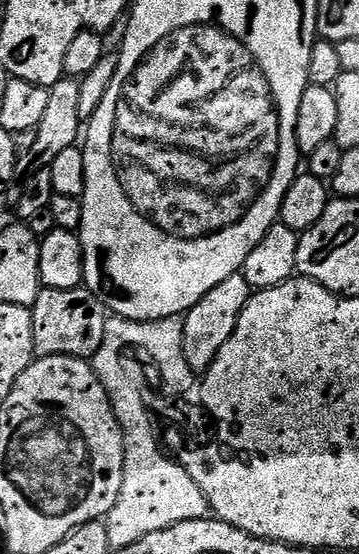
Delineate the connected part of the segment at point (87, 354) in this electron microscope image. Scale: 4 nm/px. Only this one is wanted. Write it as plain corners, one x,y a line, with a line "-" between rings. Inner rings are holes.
87,287
70,291
41,288
38,299
30,308
34,323
34,354
37,358
95,358
98,347
102,347
102,335
106,335
110,314

